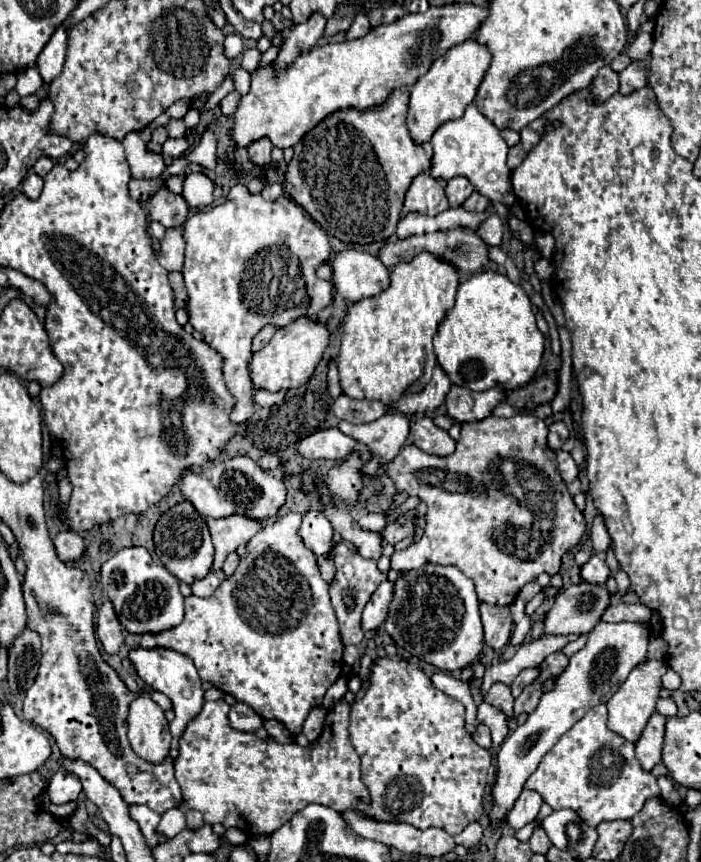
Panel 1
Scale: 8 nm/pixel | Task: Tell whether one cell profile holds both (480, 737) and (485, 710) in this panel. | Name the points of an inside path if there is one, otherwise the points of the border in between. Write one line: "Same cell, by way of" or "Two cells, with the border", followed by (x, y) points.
Two cells, with the border (478, 723), (484, 723), (491, 730), (492, 741), (489, 750)

